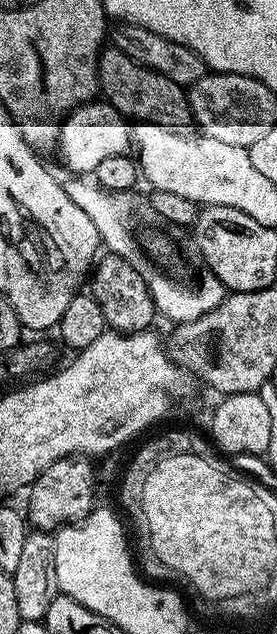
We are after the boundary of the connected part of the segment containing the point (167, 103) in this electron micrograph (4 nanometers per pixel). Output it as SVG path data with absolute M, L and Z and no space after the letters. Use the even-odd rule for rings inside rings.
M108 45L101 50L100 60L96 62L96 82L99 94L115 111L129 120L157 123L173 129L187 128L187 123L193 122L185 88L162 77L157 71L151 71L148 67L136 63L114 46Z

